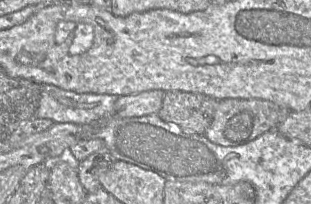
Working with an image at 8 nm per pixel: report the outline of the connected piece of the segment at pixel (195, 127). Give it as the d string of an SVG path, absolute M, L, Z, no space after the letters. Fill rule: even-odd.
M165 92L158 117L188 134L204 135L212 122L218 101L204 94Z

